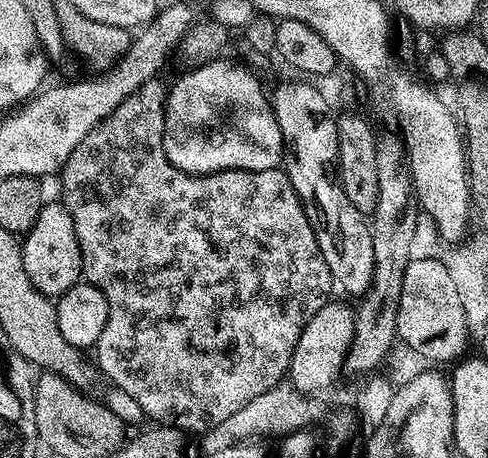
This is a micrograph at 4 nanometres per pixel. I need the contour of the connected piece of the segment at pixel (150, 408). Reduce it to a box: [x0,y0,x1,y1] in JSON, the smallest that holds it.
[60,77,336,433]

